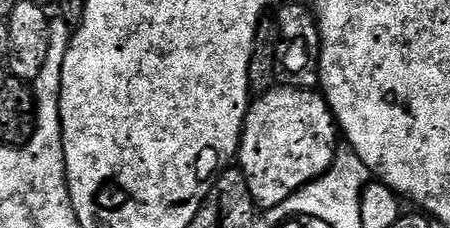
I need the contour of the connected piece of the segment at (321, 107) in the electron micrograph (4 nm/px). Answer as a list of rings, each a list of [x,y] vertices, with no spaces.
[[[279,85],[266,94],[257,95],[246,110],[242,138],[238,141],[236,155],[237,165],[246,177],[255,207],[276,207],[291,198],[302,186],[315,182],[334,163],[334,154],[339,145],[340,131],[335,123],[334,114],[317,89],[298,90],[295,86]]]

